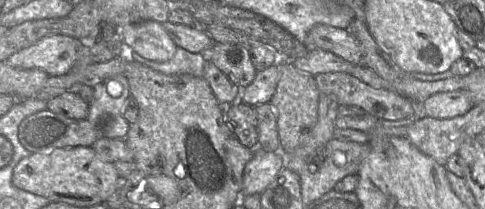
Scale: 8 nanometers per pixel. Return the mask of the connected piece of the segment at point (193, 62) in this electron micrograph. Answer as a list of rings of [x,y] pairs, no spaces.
[[[177,47],[175,55],[166,62],[151,61],[143,58],[136,52],[134,55],[131,55],[131,59],[165,75],[191,75],[202,77],[207,58],[205,54],[192,53]]]

